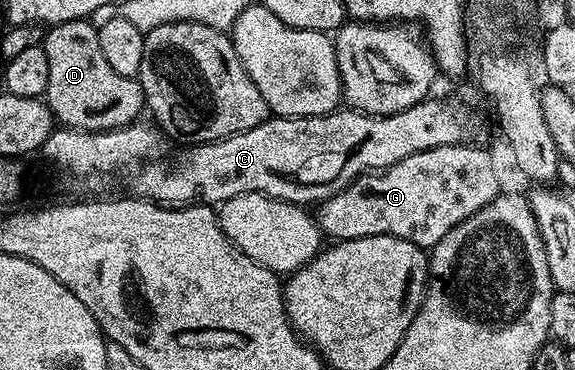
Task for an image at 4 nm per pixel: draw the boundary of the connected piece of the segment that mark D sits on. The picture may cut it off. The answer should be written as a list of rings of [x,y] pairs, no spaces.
[[[73,19],[67,23],[53,24],[45,32],[40,44],[48,57],[48,89],[44,96],[44,102],[50,106],[55,120],[59,124],[73,127],[79,131],[115,131],[121,127],[127,127],[135,122],[138,115],[146,107],[144,89],[137,79],[120,77],[112,65],[100,53],[100,41],[98,40],[98,28],[93,22],[86,19]]]

